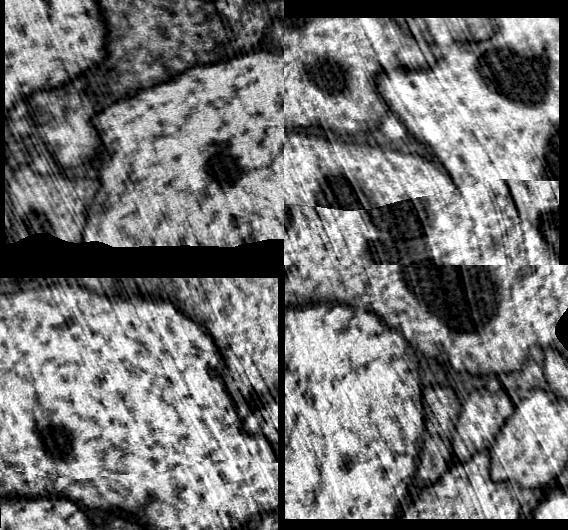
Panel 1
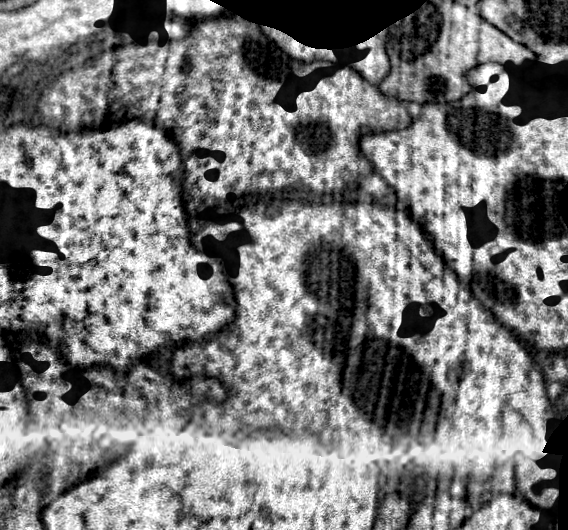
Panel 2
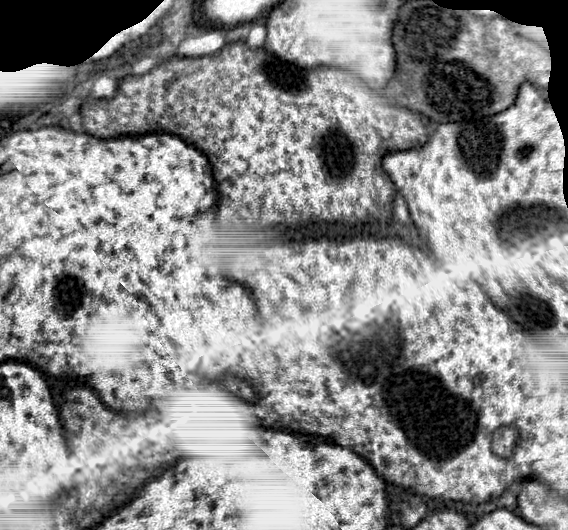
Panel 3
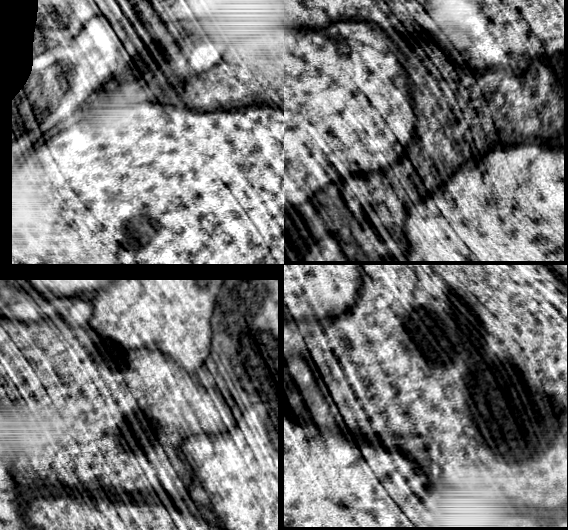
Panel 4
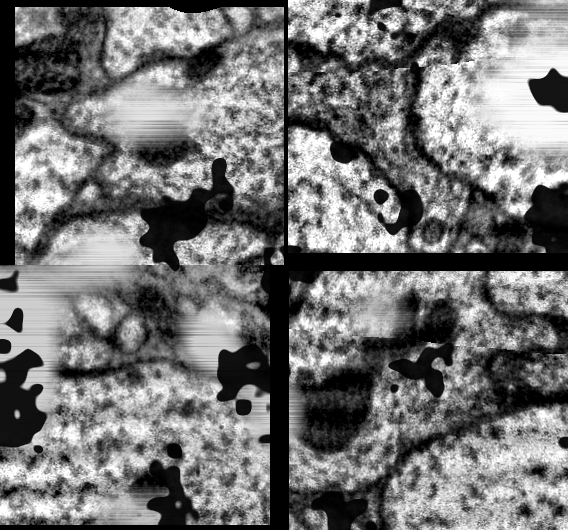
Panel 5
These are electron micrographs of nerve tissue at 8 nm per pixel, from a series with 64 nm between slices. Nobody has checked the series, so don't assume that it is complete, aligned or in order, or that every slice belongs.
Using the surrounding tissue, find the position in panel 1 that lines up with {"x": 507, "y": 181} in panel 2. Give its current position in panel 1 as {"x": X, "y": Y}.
{"x": 548, "y": 135}

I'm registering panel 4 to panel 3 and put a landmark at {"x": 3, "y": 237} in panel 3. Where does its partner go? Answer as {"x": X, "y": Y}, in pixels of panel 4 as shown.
{"x": 58, "y": 187}

